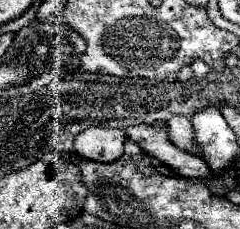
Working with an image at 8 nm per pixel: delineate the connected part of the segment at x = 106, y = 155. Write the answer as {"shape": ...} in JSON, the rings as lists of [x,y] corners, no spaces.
{"shape":[[[91,127],[75,137],[75,153],[99,163],[111,163],[123,155],[125,139],[123,129]]]}

